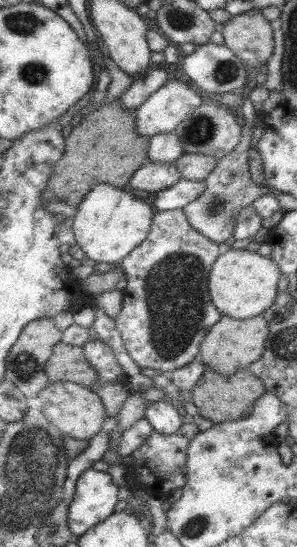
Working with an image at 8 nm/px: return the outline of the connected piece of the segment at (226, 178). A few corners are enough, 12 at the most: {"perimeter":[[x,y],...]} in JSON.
{"perimeter":[[243,116],[241,143],[206,177],[206,192],[183,209],[221,246],[242,210],[271,194],[250,178],[257,140]]}

